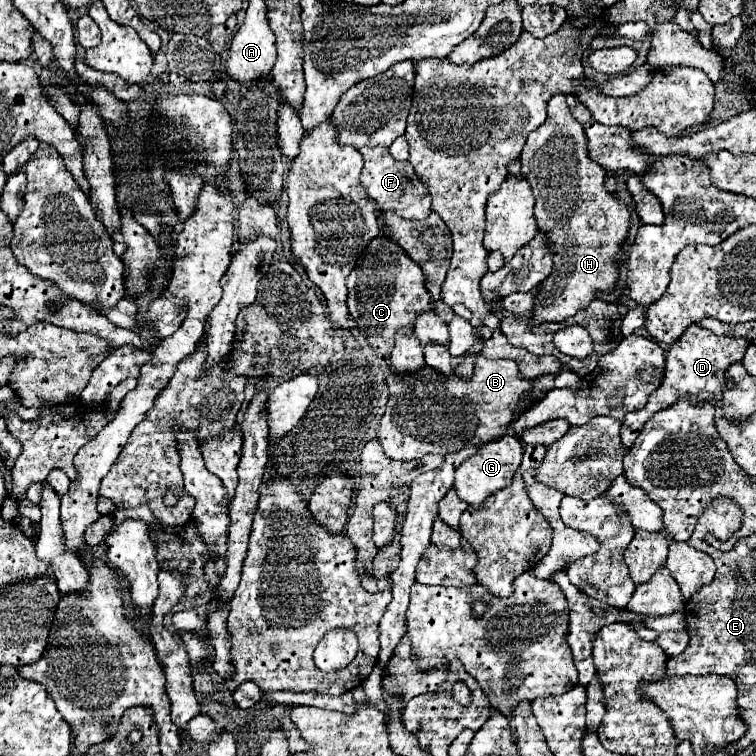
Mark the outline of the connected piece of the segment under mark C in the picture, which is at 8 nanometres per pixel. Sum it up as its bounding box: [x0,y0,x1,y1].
[347,236,431,358]

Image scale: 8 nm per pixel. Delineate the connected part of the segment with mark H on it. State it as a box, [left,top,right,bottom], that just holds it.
[521,96,631,328]

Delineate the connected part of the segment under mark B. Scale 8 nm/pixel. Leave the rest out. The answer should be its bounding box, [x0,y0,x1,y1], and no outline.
[379,354,531,460]

